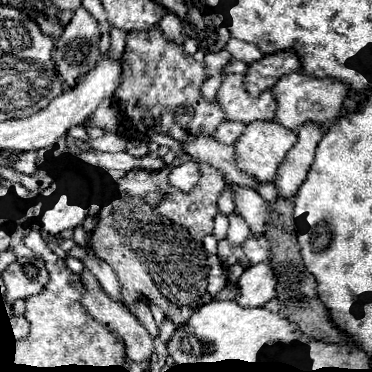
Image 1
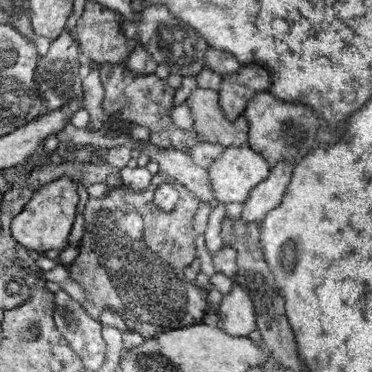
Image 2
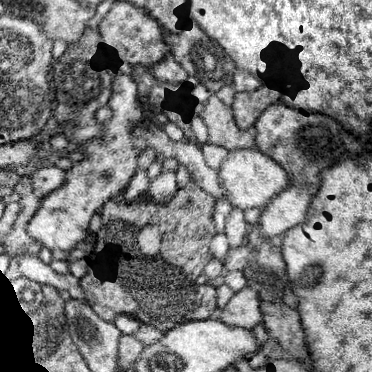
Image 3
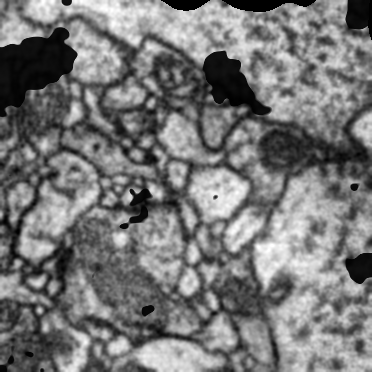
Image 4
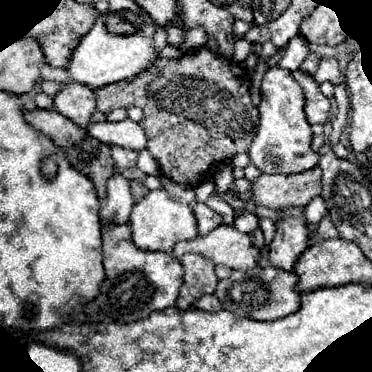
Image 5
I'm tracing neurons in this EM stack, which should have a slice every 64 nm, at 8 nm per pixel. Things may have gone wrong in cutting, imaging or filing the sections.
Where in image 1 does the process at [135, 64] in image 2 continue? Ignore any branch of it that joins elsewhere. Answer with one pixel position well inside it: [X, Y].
[175, 30]

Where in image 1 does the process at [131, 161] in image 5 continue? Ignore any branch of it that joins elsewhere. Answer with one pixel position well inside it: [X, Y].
[258, 249]

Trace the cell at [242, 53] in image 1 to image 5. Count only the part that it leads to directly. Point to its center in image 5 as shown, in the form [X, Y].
[210, 303]

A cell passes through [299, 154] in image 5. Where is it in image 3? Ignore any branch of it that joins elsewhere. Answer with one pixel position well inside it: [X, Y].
[63, 220]

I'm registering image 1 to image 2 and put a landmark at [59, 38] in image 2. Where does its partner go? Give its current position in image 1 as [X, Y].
[76, 13]

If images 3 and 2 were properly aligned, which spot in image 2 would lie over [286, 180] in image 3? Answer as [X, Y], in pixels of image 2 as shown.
[265, 172]

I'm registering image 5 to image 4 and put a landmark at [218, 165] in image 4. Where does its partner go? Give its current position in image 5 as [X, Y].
[172, 248]

